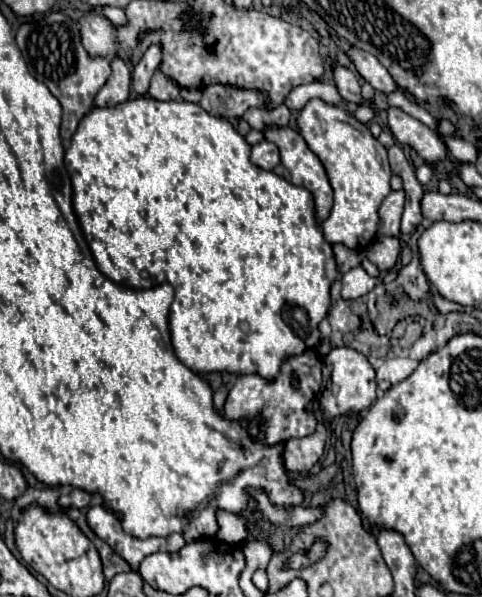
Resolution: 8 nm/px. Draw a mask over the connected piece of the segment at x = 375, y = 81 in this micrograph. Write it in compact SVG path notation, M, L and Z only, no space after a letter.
M351 47L351 49L347 51L347 57L353 61L353 65L355 65L355 69L359 71L359 75L361 75L367 83L371 83L375 89L379 89L379 91L383 91L383 93L391 93L391 91L397 89L395 81L393 81L391 75L387 73L387 69L385 69L371 53L361 51L361 49L357 49L357 47Z

